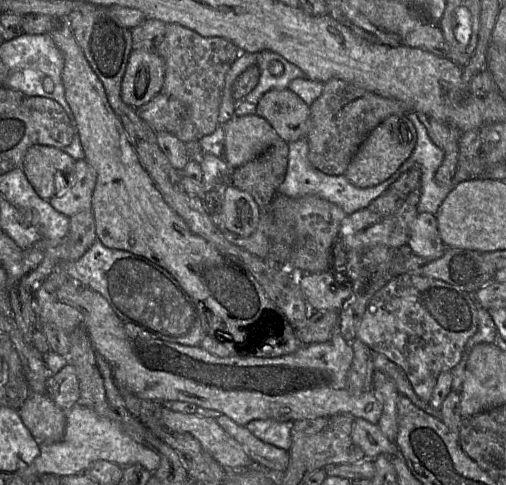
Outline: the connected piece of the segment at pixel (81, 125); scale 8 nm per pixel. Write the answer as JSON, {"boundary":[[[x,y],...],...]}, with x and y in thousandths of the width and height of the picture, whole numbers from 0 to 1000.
{"boundary":[[[117,39],[115,52],[97,70],[126,118],[123,169],[128,204],[146,241],[166,328],[190,353],[180,431],[192,493],[213,511],[283,528],[326,553],[381,619],[409,691],[423,693],[443,707],[458,722],[458,732],[551,736],[581,728],[597,707],[569,658],[561,666],[561,701],[545,699],[545,685],[536,689],[538,662],[514,662],[516,639],[555,637],[532,616],[496,559],[466,530],[439,520],[403,491],[383,482],[366,456],[328,419],[302,369],[277,336],[239,249],[213,212],[202,169],[180,140],[132,43]]]}

